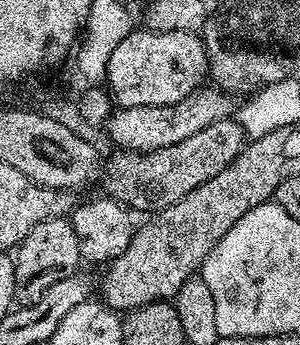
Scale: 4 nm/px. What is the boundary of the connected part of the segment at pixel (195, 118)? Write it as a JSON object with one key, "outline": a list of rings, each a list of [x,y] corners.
{"outline":[[[201,85],[174,105],[121,107],[107,124],[106,132],[108,131],[109,137],[117,143],[115,146],[121,151],[143,153],[166,149],[170,145],[178,145],[178,141],[186,141],[186,137],[194,137],[194,133],[206,129],[206,125],[214,125],[229,118],[234,111],[232,99],[229,92],[221,91],[215,85]]]}

